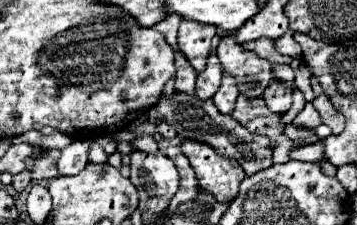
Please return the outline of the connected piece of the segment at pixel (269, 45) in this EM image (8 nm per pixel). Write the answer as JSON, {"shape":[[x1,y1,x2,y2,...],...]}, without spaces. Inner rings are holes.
{"shape":[[259,37,259,39,253,39,253,41,247,41,243,43,245,49,249,51,255,51,261,59,267,59,271,63,281,63,281,65,289,65,293,59,291,57,285,57,281,53,277,53,275,45,273,45,273,39,267,39,267,37]]}

